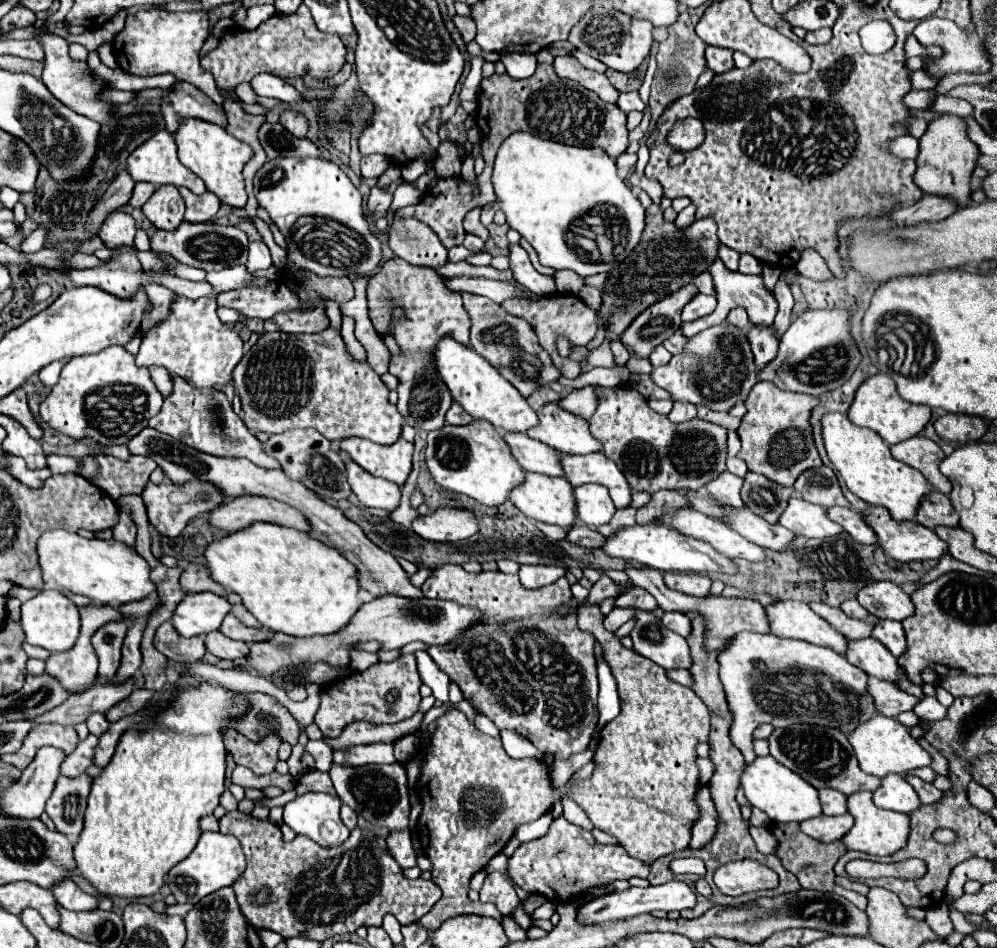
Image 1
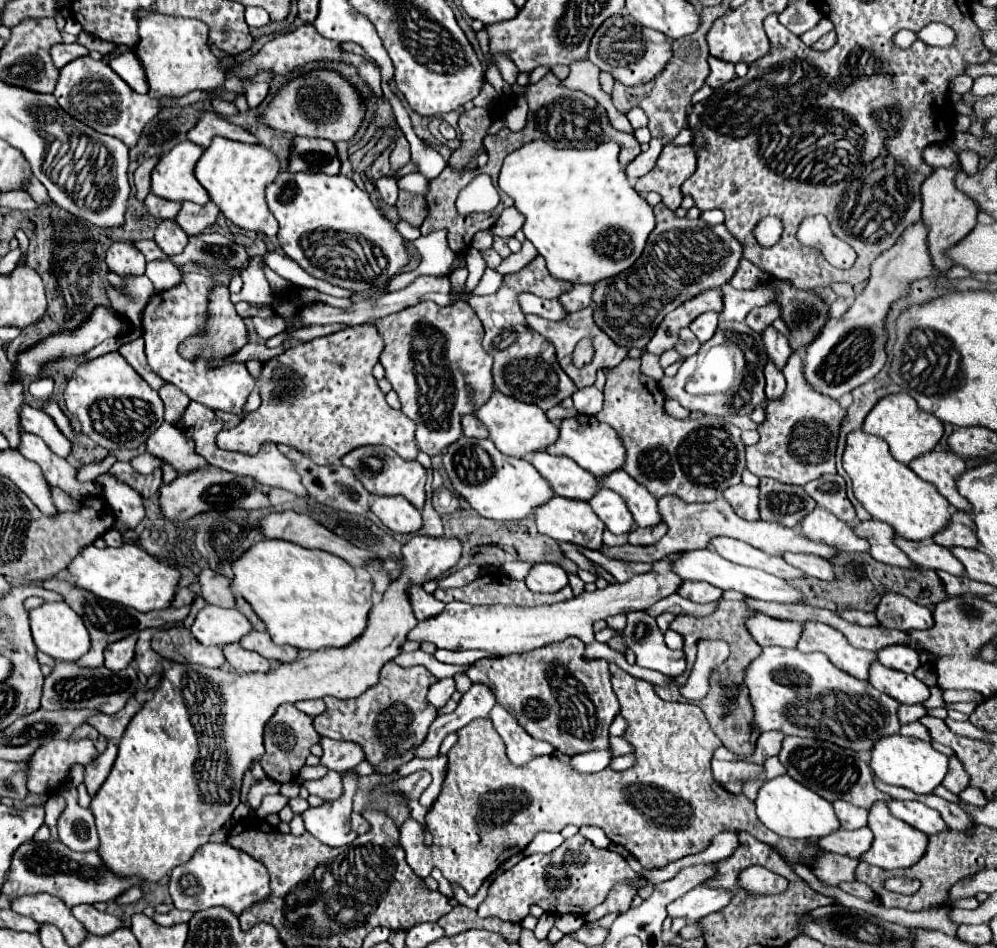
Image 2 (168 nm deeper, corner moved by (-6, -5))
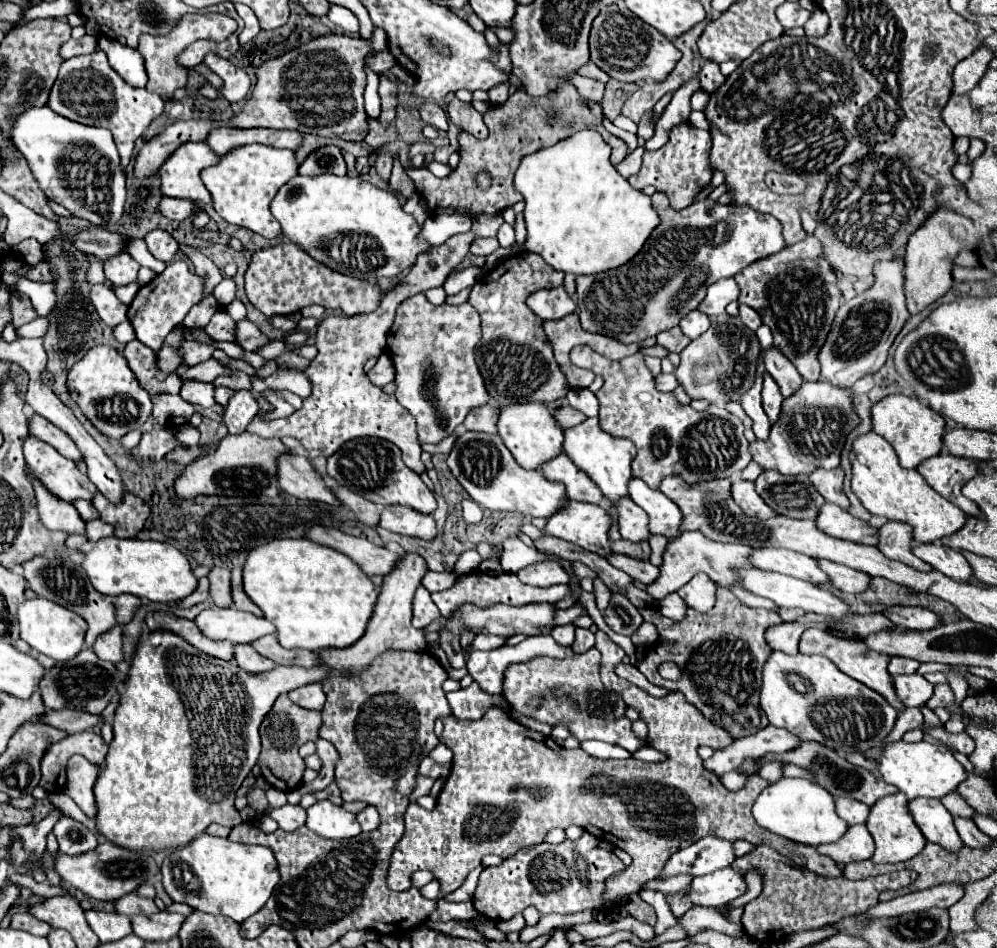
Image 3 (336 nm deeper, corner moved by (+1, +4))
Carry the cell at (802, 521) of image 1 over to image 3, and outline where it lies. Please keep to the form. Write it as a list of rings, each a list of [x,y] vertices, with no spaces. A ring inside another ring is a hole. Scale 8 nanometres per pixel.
[[[825,502],[819,508],[819,514],[815,518],[815,524],[825,534],[831,534],[833,538],[843,538],[849,542],[859,544],[875,544],[877,542],[877,528],[869,526],[867,522],[853,518],[847,510],[841,510],[835,504]]]

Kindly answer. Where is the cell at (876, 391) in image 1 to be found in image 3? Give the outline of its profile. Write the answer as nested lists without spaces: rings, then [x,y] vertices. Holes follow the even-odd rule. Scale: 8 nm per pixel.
[[[891,394],[879,400],[871,408],[871,430],[879,436],[883,436],[895,450],[899,464],[903,468],[917,468],[917,464],[923,458],[935,456],[941,450],[941,438],[943,438],[943,428],[945,420],[931,410],[927,404],[923,404],[915,396],[905,396],[905,394]]]

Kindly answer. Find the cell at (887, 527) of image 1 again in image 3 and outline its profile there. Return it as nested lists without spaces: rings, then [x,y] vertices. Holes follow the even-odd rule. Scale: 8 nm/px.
[[[933,542],[931,546],[915,544],[913,546],[913,554],[919,556],[921,560],[929,562],[935,570],[943,572],[945,576],[949,576],[953,580],[967,582],[971,578],[971,566],[963,558],[963,554],[957,552],[957,550],[951,550],[951,548],[943,546],[941,542]]]

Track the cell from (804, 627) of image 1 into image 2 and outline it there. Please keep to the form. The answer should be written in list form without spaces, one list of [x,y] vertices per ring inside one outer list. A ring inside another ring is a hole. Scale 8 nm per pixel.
[[[804,623],[804,635],[798,643],[802,653],[820,651],[824,653],[838,669],[854,675],[856,679],[868,681],[868,669],[876,661],[876,653],[856,649],[848,643],[848,639],[830,625],[824,623]]]

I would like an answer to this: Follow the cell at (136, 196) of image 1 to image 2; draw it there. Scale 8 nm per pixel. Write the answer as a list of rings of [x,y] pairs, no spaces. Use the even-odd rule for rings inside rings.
[[[148,195],[146,197],[146,207],[148,207],[148,211],[154,215],[154,217],[158,217],[158,219],[176,219],[176,215],[178,215],[178,211],[180,211],[180,203],[170,203],[170,201],[166,201],[166,199],[158,199],[156,195]]]

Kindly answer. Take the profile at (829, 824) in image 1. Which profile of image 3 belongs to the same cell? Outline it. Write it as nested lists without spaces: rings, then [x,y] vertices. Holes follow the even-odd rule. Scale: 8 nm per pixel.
[[[855,824],[847,828],[847,832],[843,834],[843,838],[839,838],[839,842],[817,846],[817,850],[821,854],[831,856],[835,862],[849,864],[853,860],[871,858],[871,854],[875,852],[875,844],[865,824]]]

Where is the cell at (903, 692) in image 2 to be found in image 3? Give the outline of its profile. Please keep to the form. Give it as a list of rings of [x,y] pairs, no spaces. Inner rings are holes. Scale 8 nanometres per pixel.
[[[895,674],[893,688],[905,706],[923,706],[933,696],[933,684],[921,674]]]

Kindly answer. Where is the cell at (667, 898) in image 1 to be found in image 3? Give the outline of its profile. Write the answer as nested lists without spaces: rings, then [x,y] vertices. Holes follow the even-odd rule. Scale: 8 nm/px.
[[[723,868],[705,876],[697,876],[687,890],[687,898],[695,906],[723,906],[743,892],[743,876],[733,868]]]

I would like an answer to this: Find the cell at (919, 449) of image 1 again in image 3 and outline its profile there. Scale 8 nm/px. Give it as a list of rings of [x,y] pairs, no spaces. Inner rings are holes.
[[[941,452],[935,458],[923,460],[917,466],[917,472],[927,480],[933,490],[937,490],[951,504],[959,506],[965,514],[981,516],[975,502],[961,494],[961,486],[977,474],[977,464],[973,460]]]

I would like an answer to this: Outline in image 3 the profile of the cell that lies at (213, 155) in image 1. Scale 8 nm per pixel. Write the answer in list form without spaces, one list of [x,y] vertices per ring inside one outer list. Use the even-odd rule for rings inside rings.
[[[263,144],[239,146],[223,156],[215,166],[203,168],[201,180],[211,192],[215,212],[229,224],[249,228],[265,238],[275,238],[281,234],[279,222],[269,212],[269,202],[273,200],[279,186],[297,174],[299,162],[295,162],[291,150],[279,150]]]

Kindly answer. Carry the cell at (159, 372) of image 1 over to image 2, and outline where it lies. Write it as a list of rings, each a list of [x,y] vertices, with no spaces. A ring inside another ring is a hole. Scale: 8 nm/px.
[[[164,383],[164,387],[160,389],[160,399],[164,403],[164,411],[166,411],[166,423],[176,427],[176,421],[182,417],[182,413],[186,411],[186,407],[190,405],[190,399],[182,395],[182,391],[178,391],[178,387],[174,387],[172,383]]]

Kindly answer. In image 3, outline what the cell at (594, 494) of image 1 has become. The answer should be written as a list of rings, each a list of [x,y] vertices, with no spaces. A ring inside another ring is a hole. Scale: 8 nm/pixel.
[[[619,498],[617,502],[611,502],[611,508],[617,510],[617,524],[623,538],[639,542],[651,536],[647,528],[647,514],[631,498]]]

